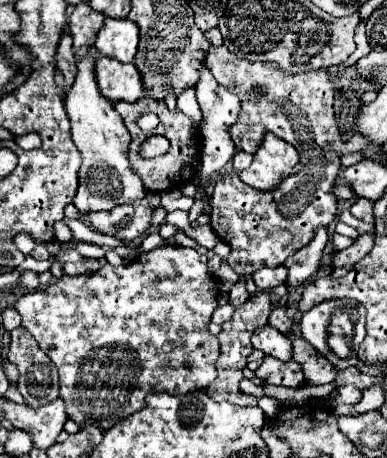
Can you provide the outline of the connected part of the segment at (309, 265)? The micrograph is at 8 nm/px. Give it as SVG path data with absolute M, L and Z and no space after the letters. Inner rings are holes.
M321 228L317 230L309 246L303 246L301 250L297 250L297 254L293 254L293 258L289 258L289 262L285 262L289 270L289 276L287 276L289 288L297 288L299 284L305 284L319 270L325 244L327 244L327 228Z

